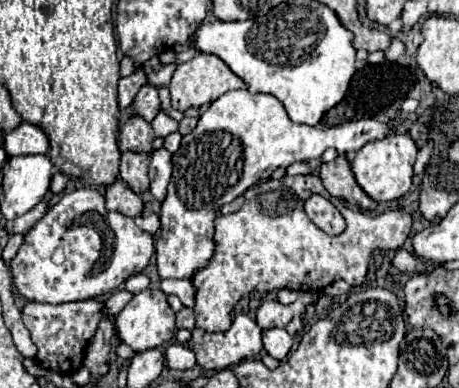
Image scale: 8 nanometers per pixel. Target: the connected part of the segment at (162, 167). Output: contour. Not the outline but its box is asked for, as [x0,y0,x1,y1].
[149,148,171,178]

